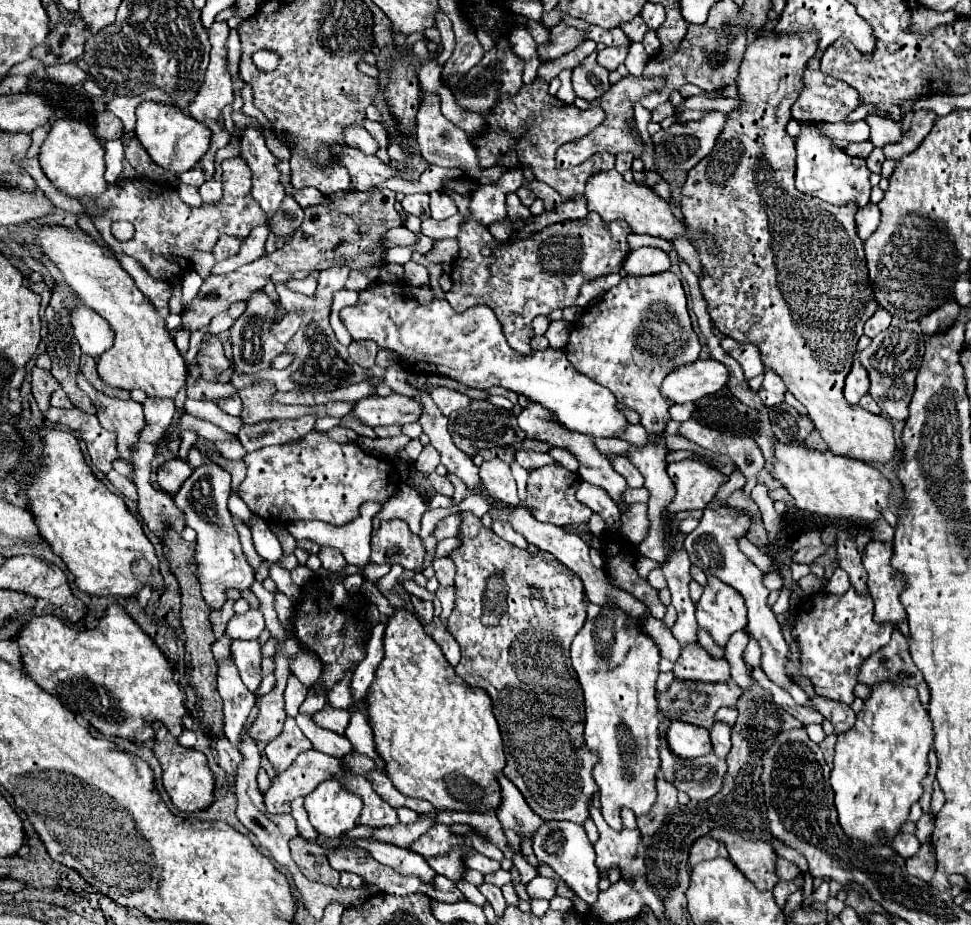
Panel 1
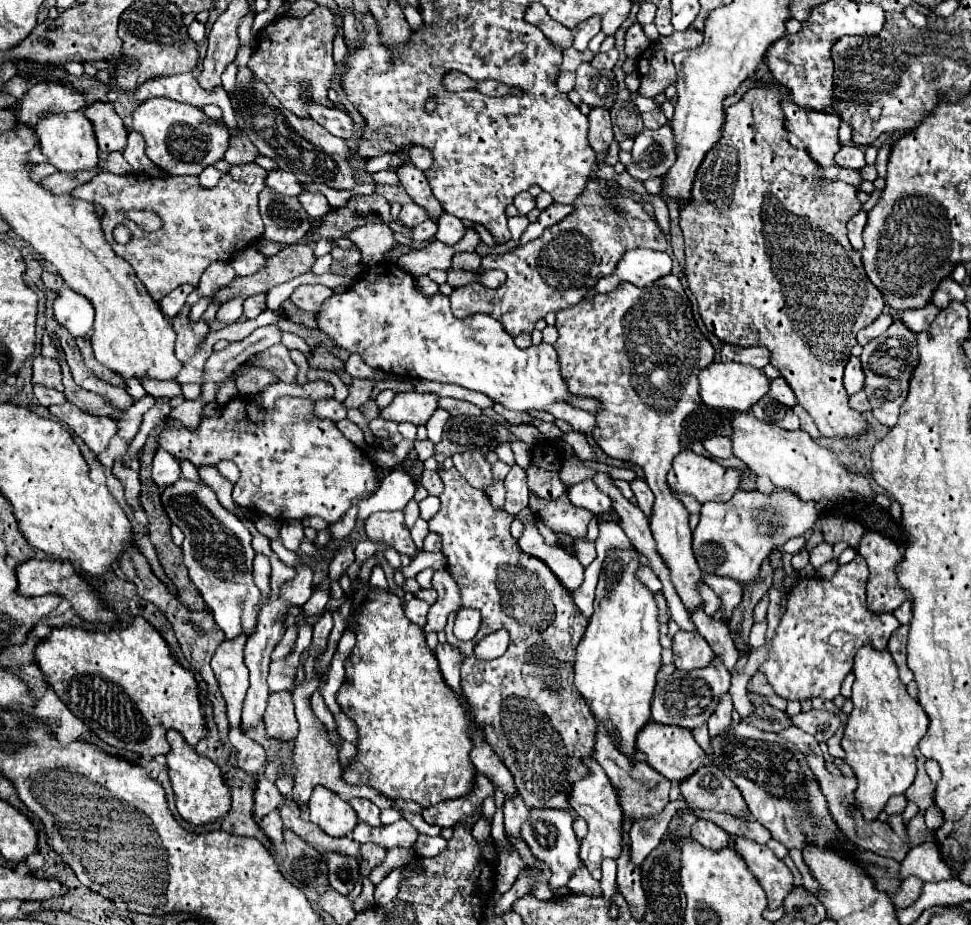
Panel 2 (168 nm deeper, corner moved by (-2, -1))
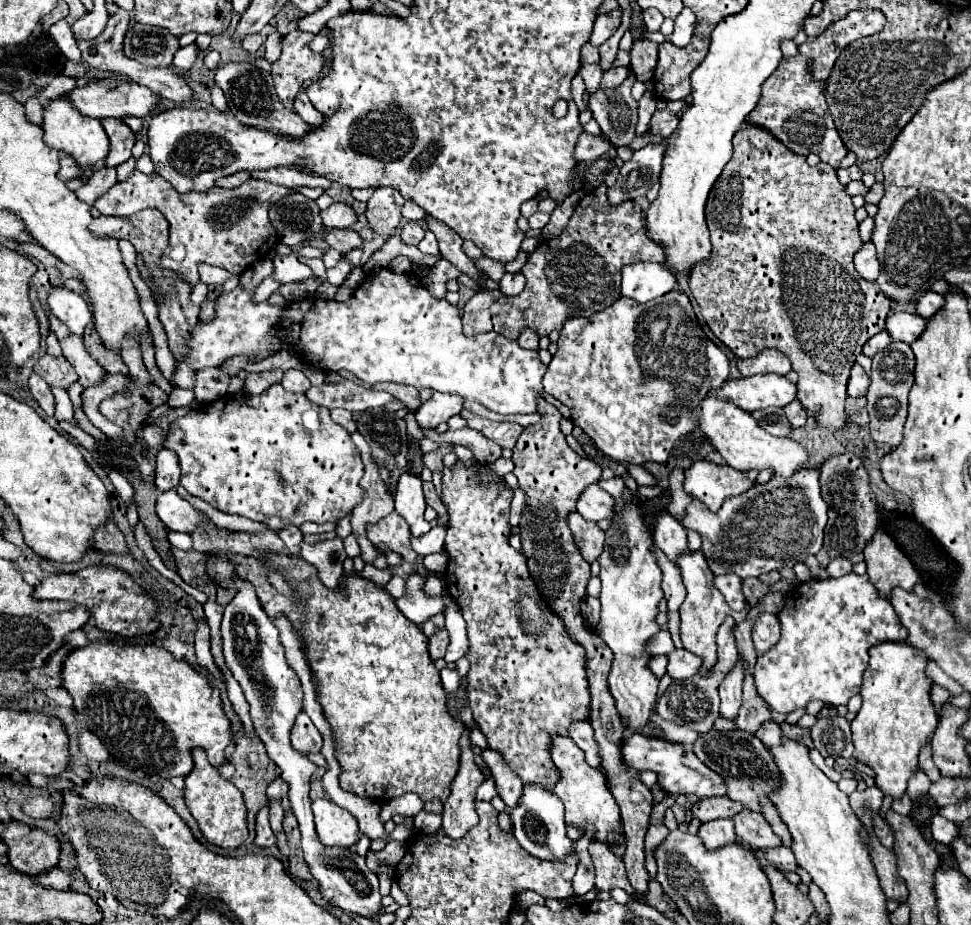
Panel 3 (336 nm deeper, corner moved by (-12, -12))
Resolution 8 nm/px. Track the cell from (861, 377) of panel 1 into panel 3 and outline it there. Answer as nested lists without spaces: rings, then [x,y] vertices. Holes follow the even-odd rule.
[[[854,364],[850,370],[850,380],[848,380],[848,396],[852,398],[864,396],[868,384],[870,384],[870,378],[866,376],[864,368],[860,364]]]

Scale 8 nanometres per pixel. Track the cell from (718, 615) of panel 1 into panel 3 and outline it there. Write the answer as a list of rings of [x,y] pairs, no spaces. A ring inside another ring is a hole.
[[[720,574],[714,578],[714,586],[722,592],[726,604],[732,610],[744,610],[744,594],[742,594],[742,580],[734,574]]]

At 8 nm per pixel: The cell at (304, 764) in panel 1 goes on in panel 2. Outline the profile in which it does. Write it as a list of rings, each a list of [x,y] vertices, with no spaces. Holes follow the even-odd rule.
[[[260,779],[256,793],[254,793],[254,815],[264,817],[270,811],[280,809],[280,805],[284,801],[286,801],[286,797],[276,789],[274,783],[270,783],[268,779]]]

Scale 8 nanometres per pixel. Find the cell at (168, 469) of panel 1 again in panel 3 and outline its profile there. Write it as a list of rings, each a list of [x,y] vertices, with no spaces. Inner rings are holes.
[[[162,448],[156,456],[156,472],[154,472],[154,484],[160,492],[172,490],[180,484],[180,468],[178,468],[178,456],[174,452]]]

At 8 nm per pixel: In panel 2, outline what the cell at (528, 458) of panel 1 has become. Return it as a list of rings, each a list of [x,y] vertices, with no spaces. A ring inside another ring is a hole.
[[[514,441],[512,443],[512,451],[514,451],[514,457],[516,457],[516,463],[522,469],[526,469],[530,465],[530,461],[532,461],[532,449],[522,441]]]

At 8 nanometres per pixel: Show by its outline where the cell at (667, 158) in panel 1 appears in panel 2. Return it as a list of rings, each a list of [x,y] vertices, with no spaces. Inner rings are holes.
[[[664,125],[658,131],[642,131],[634,139],[632,163],[626,171],[640,181],[650,177],[664,177],[676,159],[676,141],[670,125]]]

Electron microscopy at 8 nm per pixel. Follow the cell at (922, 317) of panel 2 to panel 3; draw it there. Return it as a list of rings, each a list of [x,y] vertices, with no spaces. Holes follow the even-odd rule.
[[[894,312],[894,314],[888,314],[886,318],[886,332],[890,334],[890,338],[906,344],[912,344],[916,336],[922,334],[924,326],[926,326],[926,320],[908,312]]]

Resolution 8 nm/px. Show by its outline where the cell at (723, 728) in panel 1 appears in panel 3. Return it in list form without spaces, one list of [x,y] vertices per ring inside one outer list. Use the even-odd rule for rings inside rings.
[[[738,660],[734,668],[724,676],[718,688],[722,698],[722,706],[720,706],[722,718],[728,718],[728,720],[736,718],[742,702],[742,680],[744,680],[744,666],[742,666],[742,660]]]

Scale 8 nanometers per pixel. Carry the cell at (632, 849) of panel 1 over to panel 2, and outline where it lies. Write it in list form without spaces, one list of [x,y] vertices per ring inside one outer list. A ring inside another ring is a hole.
[[[592,759],[588,761],[590,767],[590,775],[576,781],[576,785],[572,785],[572,793],[570,793],[570,801],[572,801],[572,809],[576,815],[584,817],[588,823],[588,835],[582,839],[582,849],[580,849],[580,857],[584,857],[584,865],[588,867],[590,875],[594,879],[602,877],[600,871],[600,863],[606,857],[618,859],[624,851],[624,833],[622,833],[622,809],[620,809],[620,801],[618,795],[612,787],[612,783],[608,781],[608,775],[604,773],[604,769]]]

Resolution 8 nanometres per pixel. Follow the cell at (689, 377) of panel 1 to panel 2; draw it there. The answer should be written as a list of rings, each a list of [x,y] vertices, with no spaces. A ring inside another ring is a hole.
[[[710,363],[698,375],[700,381],[700,399],[710,407],[724,407],[732,411],[750,411],[752,405],[766,395],[770,381],[764,377],[762,371],[752,369],[740,363]]]

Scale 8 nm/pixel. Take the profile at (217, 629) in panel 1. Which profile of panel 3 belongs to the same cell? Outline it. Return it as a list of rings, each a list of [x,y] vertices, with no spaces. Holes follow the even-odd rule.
[[[106,520],[98,530],[94,530],[92,542],[96,548],[106,552],[128,552],[124,536],[112,520]]]

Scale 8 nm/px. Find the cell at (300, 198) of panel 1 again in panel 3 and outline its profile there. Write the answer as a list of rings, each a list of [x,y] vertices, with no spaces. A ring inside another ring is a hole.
[[[334,202],[326,210],[322,210],[320,214],[322,214],[324,228],[330,228],[330,230],[332,228],[344,228],[344,230],[348,230],[358,220],[358,214],[348,204],[342,204],[342,202]]]

